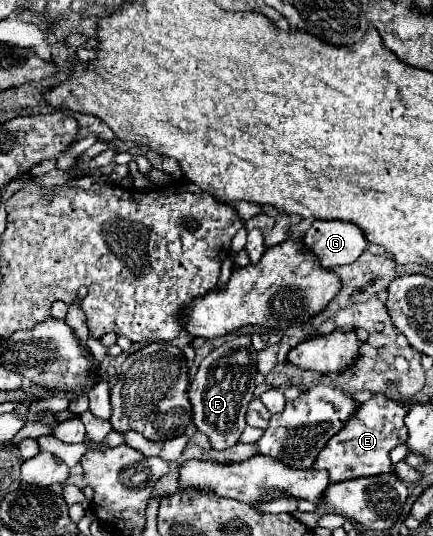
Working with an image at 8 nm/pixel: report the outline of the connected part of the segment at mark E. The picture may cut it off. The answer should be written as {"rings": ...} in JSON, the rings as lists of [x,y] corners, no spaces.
{"rings":[[[372,394],[370,400],[360,402],[358,410],[344,422],[342,430],[328,440],[328,446],[318,454],[314,468],[328,470],[330,482],[342,482],[360,476],[378,476],[390,472],[390,450],[408,440],[404,424],[406,408],[386,398],[384,394]]]}

